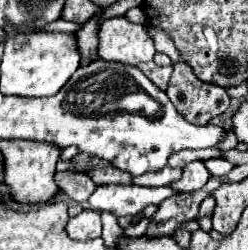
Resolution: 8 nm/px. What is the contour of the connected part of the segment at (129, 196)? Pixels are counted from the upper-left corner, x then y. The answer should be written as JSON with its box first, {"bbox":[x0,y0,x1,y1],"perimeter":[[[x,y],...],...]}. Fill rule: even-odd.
{"bbox":[88,185,178,217],"perimeter":[[[102,185],[90,195],[88,203],[94,211],[108,211],[116,217],[132,217],[136,213],[142,213],[146,205],[160,205],[162,199],[172,197],[176,193],[178,191],[169,186]]]}

